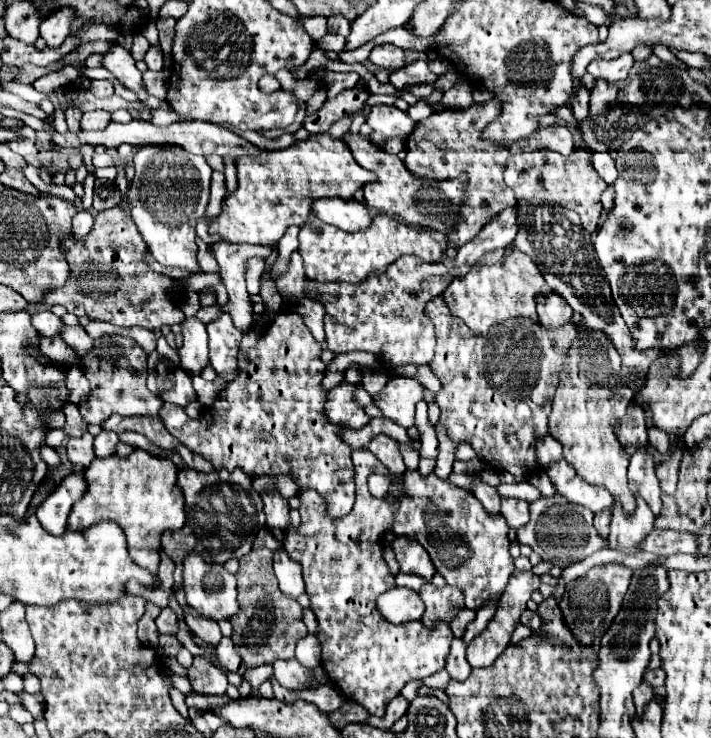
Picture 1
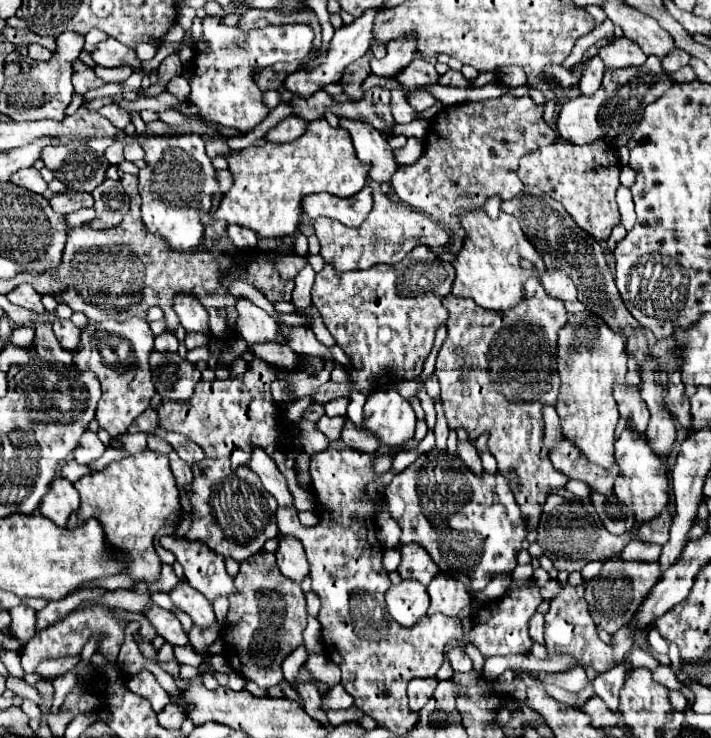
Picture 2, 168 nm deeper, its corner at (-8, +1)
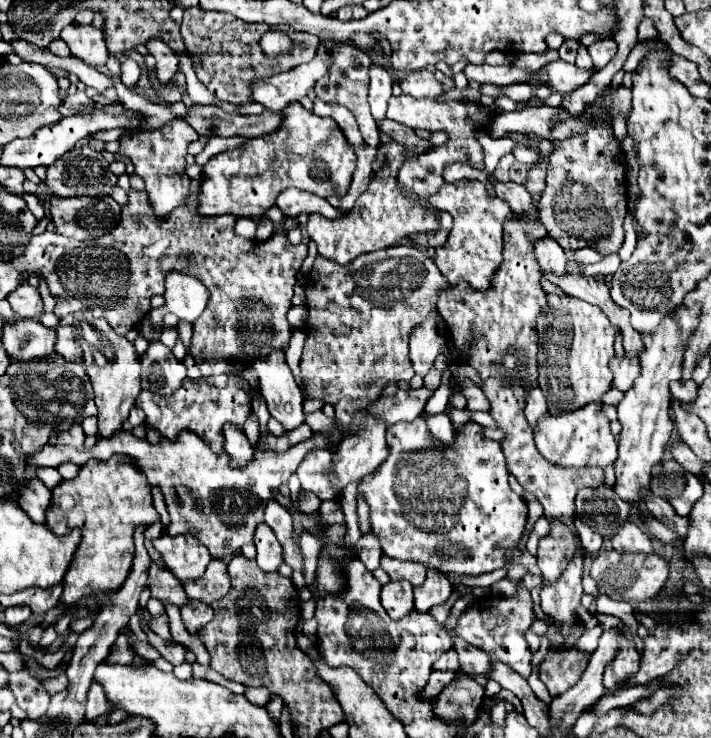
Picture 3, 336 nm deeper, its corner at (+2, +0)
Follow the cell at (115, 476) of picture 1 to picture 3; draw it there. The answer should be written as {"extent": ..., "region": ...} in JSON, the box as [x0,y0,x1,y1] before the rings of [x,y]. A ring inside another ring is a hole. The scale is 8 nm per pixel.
{"extent":[46,457,158,605],"region":[[[118,457],[118,459],[110,459],[106,463],[96,463],[96,461],[88,461],[80,473],[70,479],[70,481],[62,481],[52,489],[52,501],[48,507],[48,515],[46,515],[46,527],[54,531],[54,527],[50,527],[52,523],[56,525],[56,533],[60,533],[60,527],[78,527],[82,531],[82,541],[74,553],[74,559],[68,567],[68,573],[64,575],[64,591],[60,597],[60,603],[64,605],[72,605],[82,597],[88,595],[96,595],[100,591],[118,591],[132,567],[132,555],[134,555],[134,543],[132,543],[132,533],[140,523],[154,523],[158,519],[158,513],[152,505],[152,495],[150,495],[150,487],[144,479],[144,475],[130,463],[128,457]]]}

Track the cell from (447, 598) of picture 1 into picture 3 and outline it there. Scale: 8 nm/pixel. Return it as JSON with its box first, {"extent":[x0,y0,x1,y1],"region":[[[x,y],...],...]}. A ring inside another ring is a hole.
{"extent":[414,569,452,613],"region":[[[428,569],[426,581],[420,587],[414,587],[414,609],[420,613],[428,613],[432,605],[446,603],[452,593],[452,585],[446,575],[438,569]]]}

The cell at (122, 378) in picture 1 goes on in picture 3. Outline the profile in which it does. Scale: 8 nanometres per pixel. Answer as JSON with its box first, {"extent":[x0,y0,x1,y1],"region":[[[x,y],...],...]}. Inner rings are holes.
{"extent":[54,311,140,437],"region":[[[84,311],[71,313],[60,320],[55,328],[57,340],[54,353],[71,363],[81,362],[88,377],[92,379],[96,405],[98,405],[98,427],[102,437],[110,437],[122,429],[122,421],[128,419],[128,411],[134,407],[140,387],[140,361],[135,347],[125,337],[115,333],[106,319],[102,318],[102,332],[84,320]]]}

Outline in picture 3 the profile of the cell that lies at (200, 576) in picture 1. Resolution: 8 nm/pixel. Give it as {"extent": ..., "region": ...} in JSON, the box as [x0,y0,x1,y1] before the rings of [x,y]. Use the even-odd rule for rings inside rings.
{"extent":[152,535,212,583],"region":[[[162,535],[154,539],[152,545],[162,553],[164,563],[182,583],[188,579],[200,579],[206,565],[212,561],[210,551],[192,535]]]}

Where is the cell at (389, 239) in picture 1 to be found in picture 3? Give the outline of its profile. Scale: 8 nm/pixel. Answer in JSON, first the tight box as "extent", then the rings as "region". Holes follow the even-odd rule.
{"extent":[306,141,440,263],"region":[[[388,141],[378,147],[376,161],[372,163],[372,181],[368,189],[358,197],[352,211],[340,215],[338,219],[324,219],[320,213],[308,217],[306,229],[310,239],[318,243],[318,253],[336,263],[350,263],[356,255],[386,249],[398,245],[404,237],[416,231],[435,231],[439,227],[440,213],[428,209],[416,197],[410,197],[402,187],[398,187],[398,171],[406,161],[406,147],[398,141]]]}

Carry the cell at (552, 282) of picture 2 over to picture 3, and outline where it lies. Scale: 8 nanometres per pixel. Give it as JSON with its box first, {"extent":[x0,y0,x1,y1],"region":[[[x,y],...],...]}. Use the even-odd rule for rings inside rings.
{"extent":[534,237,566,275],"region":[[[552,237],[538,239],[534,243],[534,251],[542,269],[552,269],[556,275],[562,275],[566,271],[564,249]]]}

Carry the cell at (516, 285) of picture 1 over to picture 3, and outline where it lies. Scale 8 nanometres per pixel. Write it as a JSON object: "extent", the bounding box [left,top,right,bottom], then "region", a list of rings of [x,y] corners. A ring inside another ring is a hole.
{"extent":[428,181,510,291],"region":[[[454,181],[444,183],[434,195],[428,197],[430,205],[438,211],[448,211],[454,219],[452,231],[442,247],[436,249],[436,265],[448,277],[450,285],[456,285],[458,279],[468,281],[472,287],[484,291],[488,287],[492,271],[500,265],[502,259],[502,223],[510,213],[506,201],[492,197],[486,191],[486,185],[480,181]]]}

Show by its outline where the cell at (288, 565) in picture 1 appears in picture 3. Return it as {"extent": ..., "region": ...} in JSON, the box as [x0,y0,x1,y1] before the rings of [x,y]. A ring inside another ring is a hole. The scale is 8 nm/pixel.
{"extent":[254,523,282,571],"region":[[[260,523],[254,531],[254,545],[258,549],[256,561],[260,565],[260,569],[264,571],[276,571],[278,565],[282,563],[282,547],[276,539],[276,535],[272,535],[272,531],[268,531],[266,523]]]}

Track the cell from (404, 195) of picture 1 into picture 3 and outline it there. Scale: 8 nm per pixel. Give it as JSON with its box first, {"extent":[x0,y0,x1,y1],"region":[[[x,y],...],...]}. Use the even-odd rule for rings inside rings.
{"extent":[312,99,364,147],"region":[[[314,99],[314,109],[312,109],[316,115],[320,117],[332,117],[340,129],[344,131],[344,135],[348,137],[348,141],[352,143],[352,147],[360,147],[364,145],[362,141],[362,135],[358,131],[358,123],[354,119],[354,115],[344,107],[344,105],[338,105],[338,103],[324,103],[320,99]]]}

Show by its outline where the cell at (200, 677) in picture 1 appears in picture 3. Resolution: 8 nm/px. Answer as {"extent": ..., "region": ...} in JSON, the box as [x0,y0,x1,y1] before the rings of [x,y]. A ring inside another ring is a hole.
{"extent":[180,601,214,635],"region":[[[190,601],[188,605],[180,607],[180,613],[182,613],[182,619],[184,619],[184,625],[186,629],[196,635],[200,627],[204,627],[208,621],[212,621],[214,617],[214,611],[210,605],[206,603],[200,603],[200,601]]]}

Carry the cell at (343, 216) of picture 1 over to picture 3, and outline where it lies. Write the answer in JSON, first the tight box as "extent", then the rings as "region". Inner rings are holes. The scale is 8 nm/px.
{"extent":[276,189,340,219],"region":[[[296,189],[282,191],[276,199],[276,205],[286,217],[300,213],[322,213],[328,219],[340,217],[340,211],[336,207],[332,207],[326,199],[320,199],[318,195],[312,195],[308,191],[296,191]]]}

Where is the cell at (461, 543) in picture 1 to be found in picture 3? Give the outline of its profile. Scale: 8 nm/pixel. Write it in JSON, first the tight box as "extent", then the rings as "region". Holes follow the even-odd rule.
{"extent":[358,417,528,577],"region":[[[422,417],[414,419],[412,423],[392,425],[386,431],[386,441],[390,445],[388,459],[380,465],[376,475],[364,477],[358,485],[358,493],[370,507],[370,525],[376,527],[382,551],[388,557],[418,563],[424,563],[420,561],[420,557],[426,555],[424,565],[436,567],[444,573],[456,571],[478,577],[482,573],[502,569],[504,551],[516,545],[522,537],[528,507],[522,497],[516,495],[508,485],[508,469],[500,443],[484,437],[482,427],[474,421],[468,421],[454,433],[454,441],[446,445],[428,433]]]}

